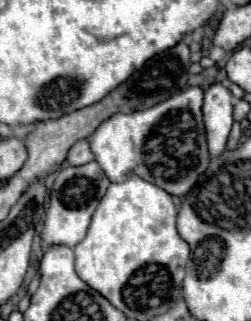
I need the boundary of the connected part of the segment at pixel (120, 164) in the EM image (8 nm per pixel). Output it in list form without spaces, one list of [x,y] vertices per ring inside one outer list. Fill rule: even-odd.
[[[189,87],[151,109],[127,115],[117,113],[109,121],[103,121],[89,137],[93,159],[105,171],[109,181],[119,183],[129,175],[139,175],[167,193],[183,197],[205,173],[211,161],[207,153],[201,105],[203,91],[199,87]]]

